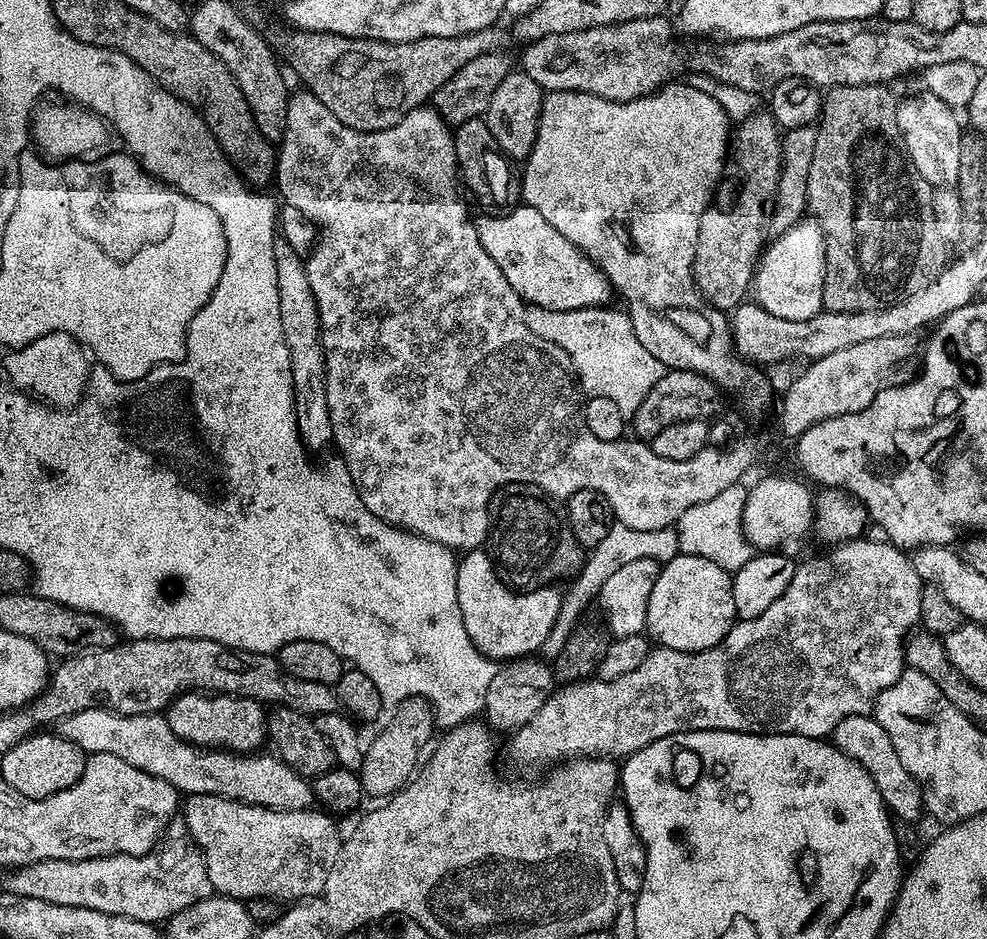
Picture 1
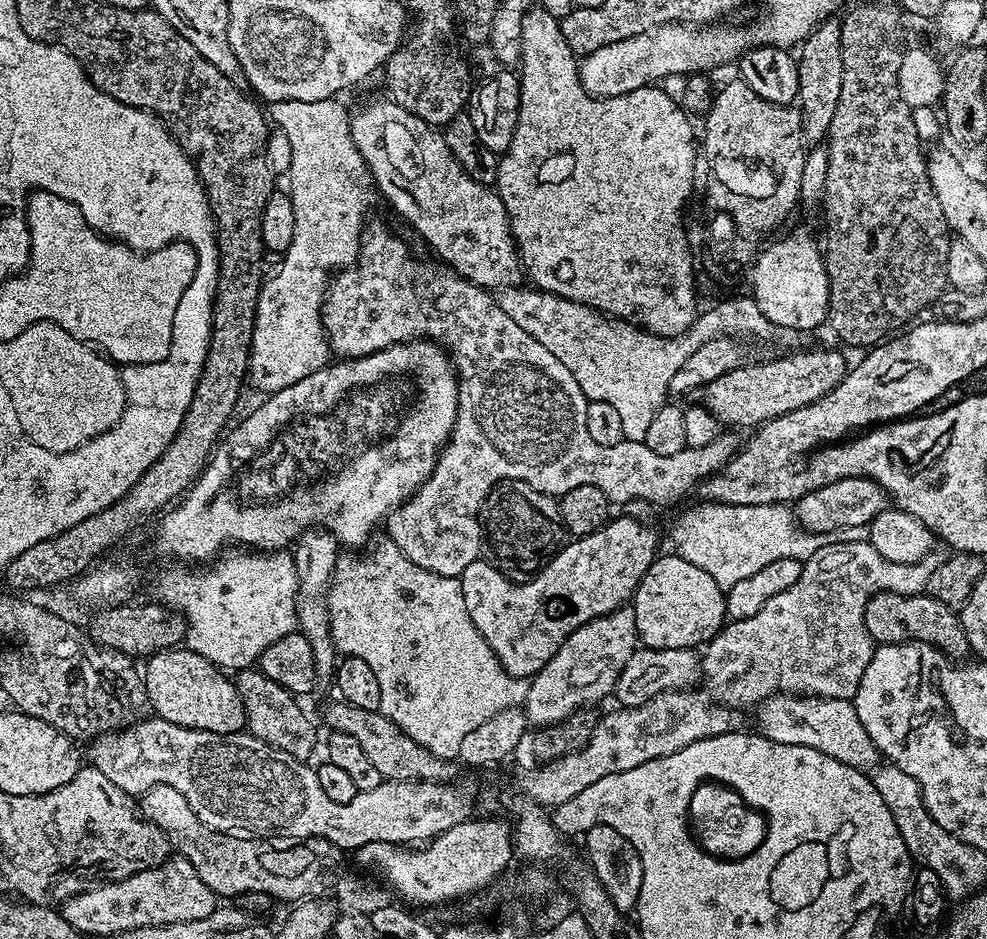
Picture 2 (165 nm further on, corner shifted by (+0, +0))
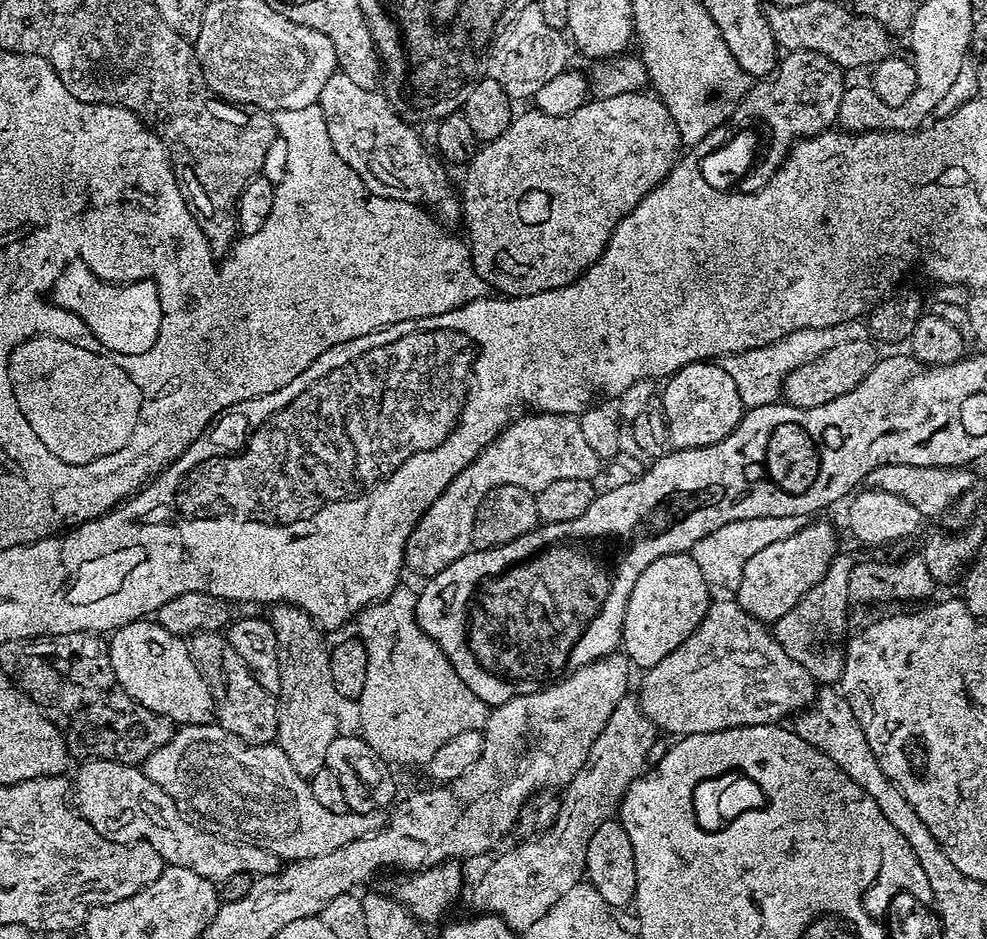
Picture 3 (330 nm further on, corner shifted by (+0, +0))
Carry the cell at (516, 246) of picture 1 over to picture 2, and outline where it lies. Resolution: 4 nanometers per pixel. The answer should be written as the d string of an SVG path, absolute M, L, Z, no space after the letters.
M381 98L373 104L368 104L365 108L360 108L357 112L353 111L350 116L352 126L352 141L358 150L361 161L366 169L369 177L376 179L376 188L382 195L388 199L388 204L441 256L439 259L443 261L447 267L451 268L457 276L464 277L465 280L471 280L474 284L479 284L485 290L503 289L505 286L516 286L521 283L522 269L520 266L520 257L516 255L516 246L512 239L512 231L508 225L508 212L502 206L500 195L495 192L487 184L479 184L471 174L469 174L462 165L456 161L456 155L450 150L450 146L446 146L443 131L437 130L433 125L422 122L422 118L418 118L414 114L410 114L410 110L406 110L402 106L398 106L393 100Z

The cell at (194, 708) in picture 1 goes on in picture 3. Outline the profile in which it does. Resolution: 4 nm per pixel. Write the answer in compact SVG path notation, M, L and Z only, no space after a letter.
M145 618L117 628L115 632L111 633L107 645L108 657L114 666L114 674L122 686L122 690L126 690L126 694L130 694L130 698L134 698L142 706L146 706L159 716L170 718L177 726L213 723L216 703L212 697L210 686L206 686L206 682L190 654L189 641L185 637L170 634L170 630L166 630L162 625L156 623L155 619Z

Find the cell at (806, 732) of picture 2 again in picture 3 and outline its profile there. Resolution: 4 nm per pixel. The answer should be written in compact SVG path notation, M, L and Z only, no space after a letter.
M713 599L694 634L690 634L682 646L666 654L662 662L641 675L644 677L640 680L638 699L646 718L653 720L661 733L673 732L673 737L679 738L727 728L780 724L787 721L784 719L788 715L791 717L803 712L816 698L816 679L806 670L806 666L798 666L798 662L786 654L775 635L764 628L767 628L765 621L746 614L735 599Z

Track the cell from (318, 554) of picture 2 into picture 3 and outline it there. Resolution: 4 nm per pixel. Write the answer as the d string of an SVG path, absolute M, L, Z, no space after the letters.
M278 604L271 609L270 619L272 629L278 642L278 658L280 659L280 673L282 674L282 686L278 693L278 734L275 743L290 758L290 766L298 770L298 774L310 778L318 769L324 767L326 762L326 750L330 742L338 735L336 728L336 715L340 712L342 701L338 690L334 690L334 681L330 675L330 644L324 641L325 633L315 620L310 619L301 608L292 604Z

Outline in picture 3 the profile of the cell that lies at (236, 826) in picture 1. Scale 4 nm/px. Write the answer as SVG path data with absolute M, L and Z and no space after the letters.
M88 760L81 764L84 765L77 770L76 780L74 776L74 807L83 820L90 822L90 826L94 826L98 834L102 834L102 838L119 844L149 844L154 846L154 850L158 850L165 865L173 864L186 870L194 870L194 874L213 882L222 882L233 874L250 874L254 878L259 878L280 871L280 857L275 856L273 852L267 852L262 846L224 840L221 836L215 836L194 826L181 814L176 803L157 784L150 782L150 778L146 778L146 774L139 767L119 764L113 760Z

